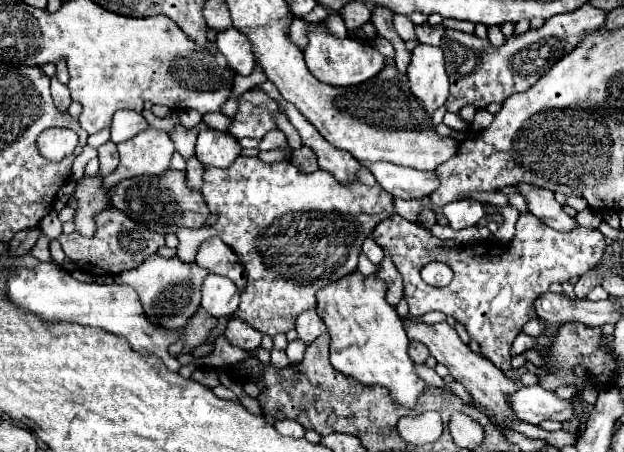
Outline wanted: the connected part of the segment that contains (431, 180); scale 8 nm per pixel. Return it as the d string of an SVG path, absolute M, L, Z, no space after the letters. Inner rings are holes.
M362 163L372 171L378 185L402 199L422 199L430 195L440 183L434 171L418 171L410 167L400 167L394 163Z

